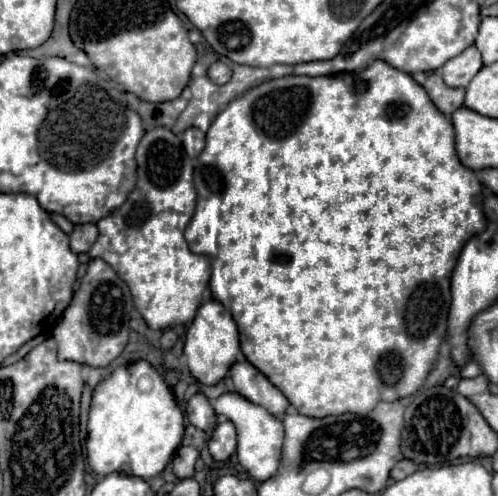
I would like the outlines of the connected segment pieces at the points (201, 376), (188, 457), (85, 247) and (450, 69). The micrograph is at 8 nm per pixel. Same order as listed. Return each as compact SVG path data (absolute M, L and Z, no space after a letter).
M202 302L196 310L196 316L186 330L186 342L184 342L184 358L190 374L202 382L202 384L216 384L220 382L230 366L236 362L236 356L240 354L240 340L238 340L238 328L230 316L230 312L218 302Z
M180 446L174 454L172 460L172 470L174 474L182 480L182 478L192 478L194 476L194 464L198 460L198 450L190 448L190 446Z
M76 224L74 230L68 234L70 238L70 248L74 252L88 252L98 238L98 228L96 224Z
M468 46L460 56L452 58L444 66L440 66L438 74L452 88L466 88L480 68L482 68L482 58L480 58L478 48Z

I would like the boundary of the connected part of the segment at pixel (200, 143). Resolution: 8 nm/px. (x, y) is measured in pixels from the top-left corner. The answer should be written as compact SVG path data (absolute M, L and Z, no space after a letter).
M188 128L184 134L182 134L182 144L184 144L184 150L188 152L188 156L196 158L202 148L204 148L204 132L198 130L198 128Z

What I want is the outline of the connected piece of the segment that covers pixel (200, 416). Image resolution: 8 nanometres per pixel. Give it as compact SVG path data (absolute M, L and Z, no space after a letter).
M198 392L194 394L188 404L186 404L186 416L188 416L188 422L200 430L210 430L216 426L216 414L208 402L208 398Z

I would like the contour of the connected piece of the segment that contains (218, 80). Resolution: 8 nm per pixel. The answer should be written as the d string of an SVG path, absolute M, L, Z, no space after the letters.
M214 62L210 68L208 68L208 78L214 82L214 84L226 84L228 80L230 80L230 76L232 76L232 70L230 70L230 66L228 64L224 64L224 62Z

